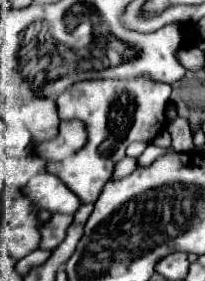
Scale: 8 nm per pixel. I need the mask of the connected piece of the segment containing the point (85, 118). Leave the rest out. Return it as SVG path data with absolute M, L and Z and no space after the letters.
M144 76L138 80L86 80L72 84L56 98L58 114L62 120L82 120L88 128L88 144L64 162L46 164L46 170L56 174L82 202L94 204L98 192L110 180L114 164L126 156L126 146L136 140L154 140L166 126L162 124L166 122L166 108L168 120L176 118L174 108L168 104L170 94L170 84L146 80Z

